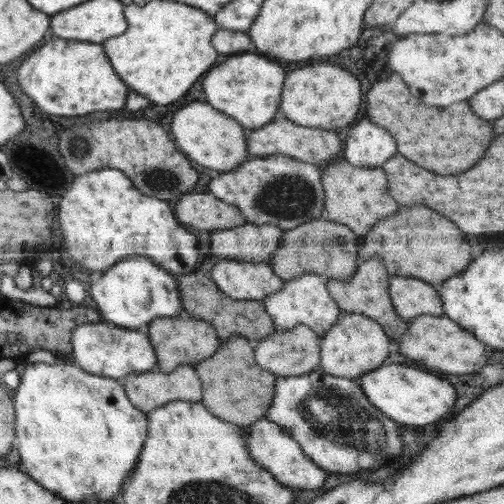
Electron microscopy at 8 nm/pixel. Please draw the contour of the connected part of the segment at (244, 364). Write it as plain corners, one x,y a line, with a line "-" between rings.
235,334
222,341
214,356
193,367
203,386
200,402
208,412
222,420
238,424
242,429
261,418
267,418
278,377
257,365
254,351
254,344
249,339

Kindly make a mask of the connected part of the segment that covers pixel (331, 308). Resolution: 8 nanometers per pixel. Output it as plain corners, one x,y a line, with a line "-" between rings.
312,272
288,282
284,281
278,293
267,296
263,300
265,311
272,318
275,327
280,330
292,330
298,325
306,325
320,338
331,330
332,326
336,325
341,310
328,293
326,288
328,281
329,278
325,275

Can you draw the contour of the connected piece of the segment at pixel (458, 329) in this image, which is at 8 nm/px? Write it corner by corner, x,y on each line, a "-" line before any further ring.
423,314
414,318
414,321
407,324
406,333
399,340
392,340
392,347
402,356
416,360
416,362
423,362
429,368
444,373
469,374
478,372
488,360
486,346
445,314
440,317

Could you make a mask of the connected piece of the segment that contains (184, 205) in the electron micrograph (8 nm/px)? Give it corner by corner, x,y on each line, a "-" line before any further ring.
188,192
176,199
176,202
174,212
177,220
200,230
226,230
247,222
236,206
220,200
210,192

